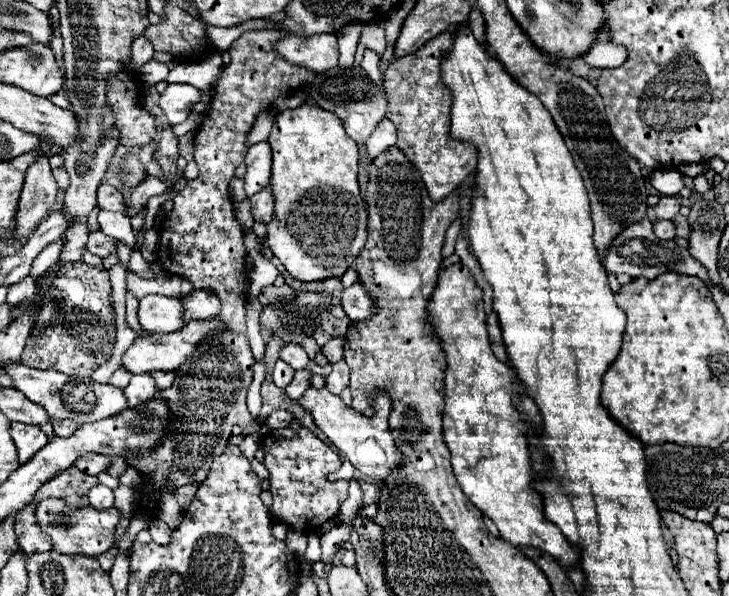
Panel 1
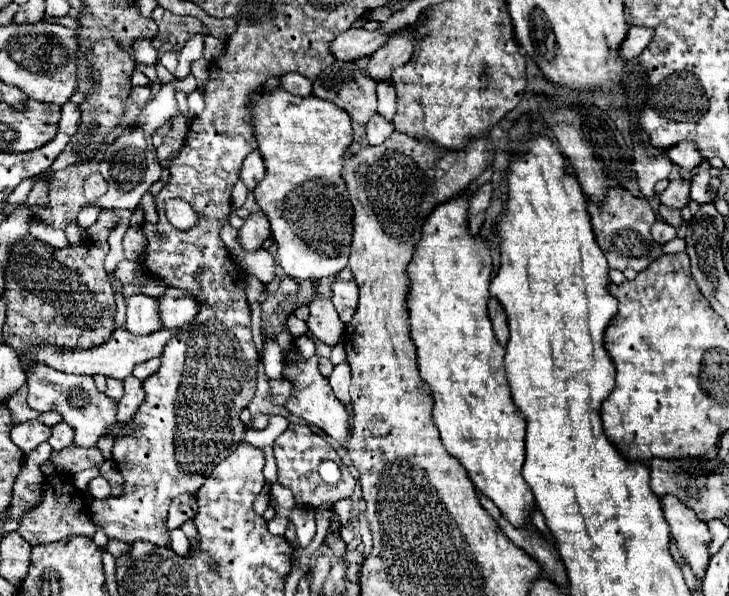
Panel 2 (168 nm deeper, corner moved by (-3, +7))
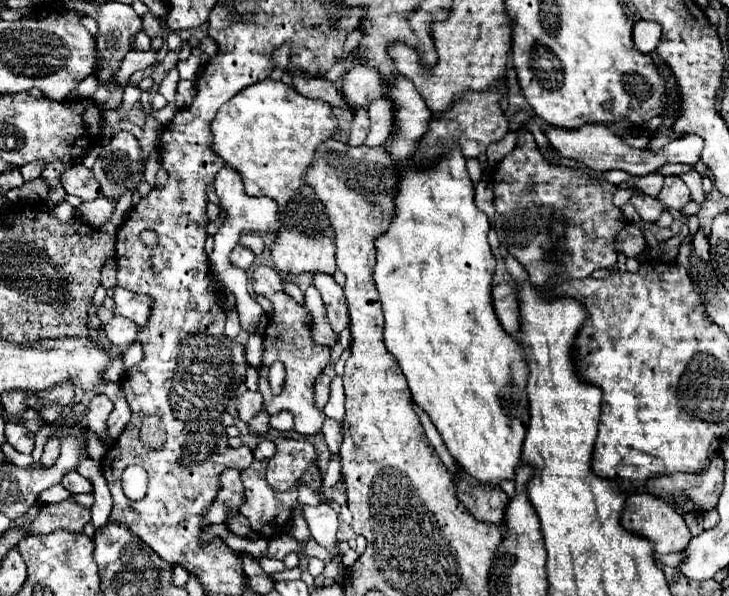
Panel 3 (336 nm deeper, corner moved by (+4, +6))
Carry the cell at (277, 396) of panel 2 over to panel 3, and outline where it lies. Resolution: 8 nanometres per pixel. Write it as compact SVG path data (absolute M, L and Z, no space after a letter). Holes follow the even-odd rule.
M245 391L239 399L237 399L237 413L239 413L239 419L241 421L251 421L259 409L263 405L263 395L259 391Z

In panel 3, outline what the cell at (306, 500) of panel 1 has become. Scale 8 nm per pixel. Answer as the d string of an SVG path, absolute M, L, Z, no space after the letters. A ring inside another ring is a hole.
M277 439L275 445L277 455L269 459L267 483L275 491L287 491L299 481L311 463L317 463L317 453L315 447L303 439Z

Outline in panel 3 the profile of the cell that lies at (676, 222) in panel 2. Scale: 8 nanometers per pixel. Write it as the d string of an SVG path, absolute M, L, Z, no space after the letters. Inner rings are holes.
M633 195L631 205L641 215L643 221L655 221L663 213L663 205L655 197L649 197L649 195Z

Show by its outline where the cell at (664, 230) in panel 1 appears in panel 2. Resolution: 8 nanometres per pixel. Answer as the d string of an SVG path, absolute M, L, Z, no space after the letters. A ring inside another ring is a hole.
M660 218L660 220L656 220L654 226L652 226L652 236L654 236L656 242L666 244L666 242L670 242L670 240L676 236L676 228L670 226L670 224L666 224L666 222Z

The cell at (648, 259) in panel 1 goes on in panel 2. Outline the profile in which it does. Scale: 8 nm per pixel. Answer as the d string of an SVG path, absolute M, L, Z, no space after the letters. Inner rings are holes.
M610 188L606 204L596 206L588 202L588 212L592 216L592 228L596 240L610 264L610 268L626 270L632 268L636 272L644 272L654 260L658 260L662 252L662 244L654 244L652 240L652 224L656 222L656 212L648 204L646 198L636 198L624 188Z

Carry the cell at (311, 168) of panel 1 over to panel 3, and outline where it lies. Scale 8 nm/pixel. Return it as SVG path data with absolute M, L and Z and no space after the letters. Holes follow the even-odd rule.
M265 79L259 83L253 83L239 91L231 101L227 101L219 113L215 115L211 123L211 133L213 133L213 143L211 149L215 155L219 155L227 167L235 169L241 175L243 187L247 195L267 195L279 203L281 211L281 221L283 229L275 239L275 245L271 249L271 263L279 273L287 275L299 275L299 273L329 273L333 275L337 265L335 265L335 243L333 235L329 233L329 223L323 211L323 205L319 203L317 195L313 189L309 189L303 181L301 175L307 171L307 165L313 161L315 147L329 137L333 137L337 129L337 119L331 113L331 107L325 101L319 99L307 99L299 95L293 87Z

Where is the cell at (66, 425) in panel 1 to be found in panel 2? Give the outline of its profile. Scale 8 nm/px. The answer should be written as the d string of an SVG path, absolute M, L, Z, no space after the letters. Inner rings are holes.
M58 422L56 426L52 426L52 434L48 438L52 450L56 450L56 452L64 450L72 444L72 440L74 440L74 430L66 422Z

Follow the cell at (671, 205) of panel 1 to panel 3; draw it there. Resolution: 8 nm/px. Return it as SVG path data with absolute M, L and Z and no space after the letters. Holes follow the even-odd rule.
M669 175L669 177L665 177L665 185L663 185L661 193L657 195L657 199L667 207L681 209L691 199L691 193L689 193L689 187L679 177Z

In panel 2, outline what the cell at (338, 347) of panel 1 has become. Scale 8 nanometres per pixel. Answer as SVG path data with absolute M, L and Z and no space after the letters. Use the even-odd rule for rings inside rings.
M318 296L308 304L310 308L310 318L306 320L310 332L314 334L314 338L318 338L320 342L324 342L326 346L336 346L342 342L342 332L344 332L344 324L340 320L340 316L332 304L332 300Z

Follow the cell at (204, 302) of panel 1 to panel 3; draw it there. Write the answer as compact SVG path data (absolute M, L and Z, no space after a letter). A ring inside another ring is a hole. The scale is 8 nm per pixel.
M115 287L113 293L115 293L113 295L113 301L115 301L113 313L115 315L127 317L129 321L133 321L139 327L147 323L149 313L151 313L151 305L153 305L149 295L133 293L133 291L127 291L127 289L121 289L121 287Z

